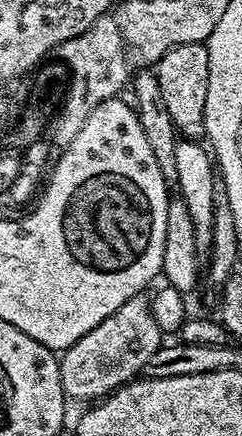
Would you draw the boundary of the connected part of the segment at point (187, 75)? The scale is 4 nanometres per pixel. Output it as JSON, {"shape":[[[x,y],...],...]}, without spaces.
{"shape":[[[203,42],[182,44],[170,48],[154,64],[158,89],[162,92],[163,103],[170,114],[170,120],[181,139],[200,140],[206,128],[206,88],[210,88],[210,56]]]}

